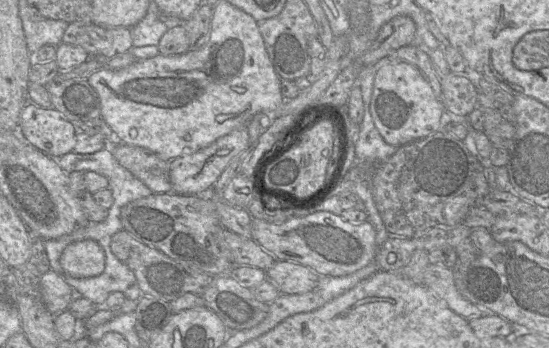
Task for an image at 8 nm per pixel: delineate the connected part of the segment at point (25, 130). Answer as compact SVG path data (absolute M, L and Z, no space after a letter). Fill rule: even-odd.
M28 101L21 111L19 131L34 147L52 158L58 158L74 150L77 128L61 112L54 108L42 108Z

